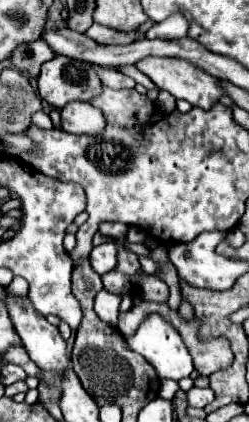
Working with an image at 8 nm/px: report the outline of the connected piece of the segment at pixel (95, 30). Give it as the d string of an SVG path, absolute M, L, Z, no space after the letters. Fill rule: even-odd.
M93 24L85 34L99 44L131 44L135 40L145 38L143 32L137 32L139 38L135 38L135 34L123 34L121 30L109 30L107 26L99 26L99 24Z

